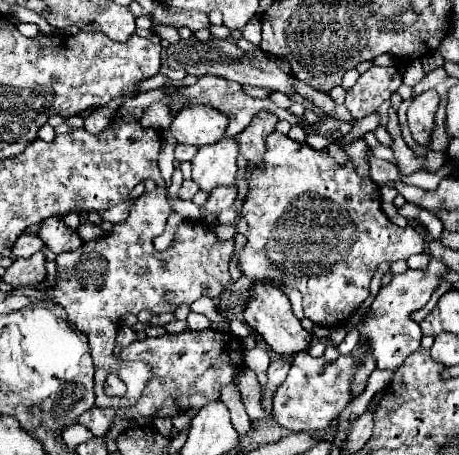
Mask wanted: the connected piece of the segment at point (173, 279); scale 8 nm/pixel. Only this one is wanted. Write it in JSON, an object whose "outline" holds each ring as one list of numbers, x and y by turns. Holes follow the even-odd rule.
{"outline":[[154,188,152,192,144,192,140,198,136,198,134,206,130,208,130,214,124,222,118,222,112,226,112,232,84,242,80,248,72,250,72,252,62,252,56,256,56,260,60,260,60,272,58,272,58,280,54,286,48,288,38,288,44,296,50,296,50,300,54,304,64,306,66,314,72,318,72,322,78,326,78,330,82,330,82,334,88,336,90,353,93,358,95,375,94,375,94,394,96,397,95,404,98,408,124,408,126,406,126,398,112,398,106,396,102,390,104,378,112,372,112,370,120,370,120,364,112,358,112,350,116,348,116,330,122,322,122,316,126,314,138,314,144,308,150,308,154,314,162,314,162,312,174,312,180,304,192,304,194,300,198,300,200,296,218,296,228,284,230,284,230,274,228,274,228,262,234,254,234,242,226,240,226,242,216,242,216,234,208,228,204,228,200,222,184,222,180,224,180,230,176,234,176,244,172,248,168,248,166,252,158,252,154,248,154,238,158,234,164,232,166,220,170,216,170,204,166,200,166,188],[166,262,166,266,162,268,160,264],[170,290,176,294,176,302,168,304,162,300,164,292]]}

